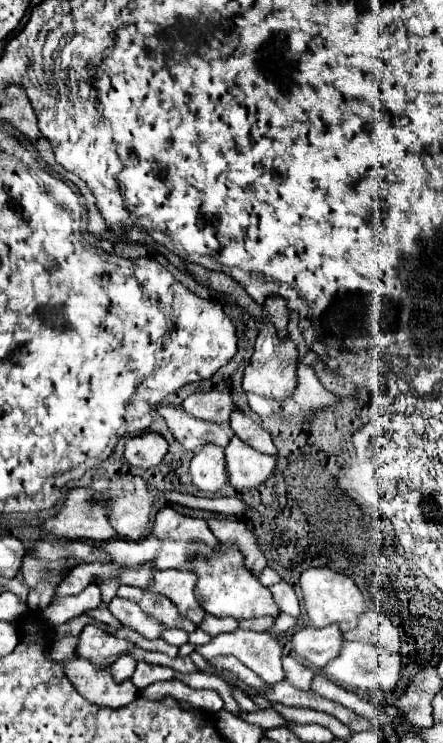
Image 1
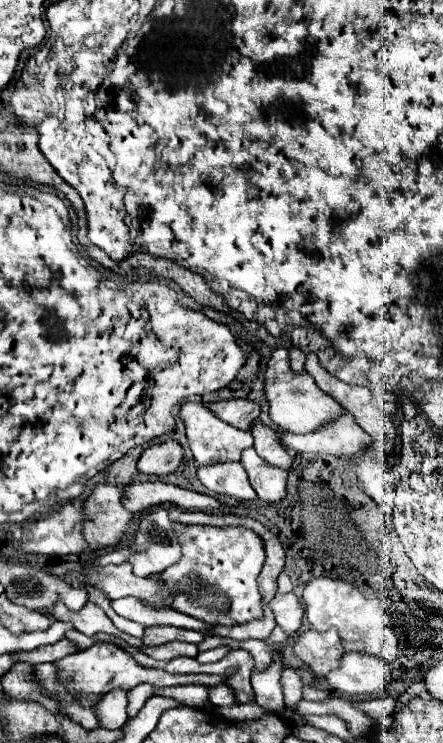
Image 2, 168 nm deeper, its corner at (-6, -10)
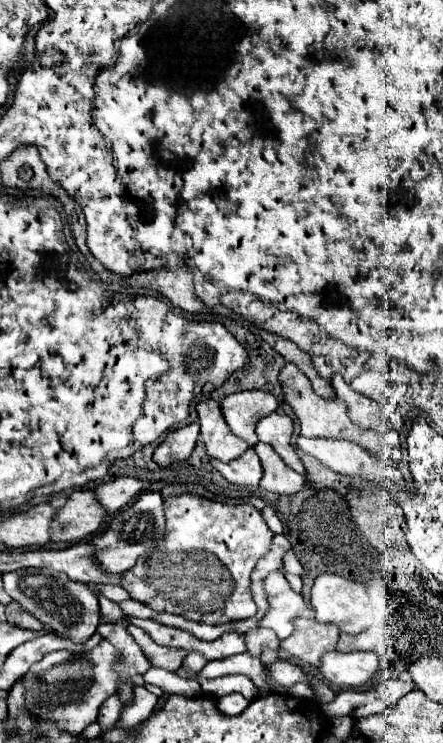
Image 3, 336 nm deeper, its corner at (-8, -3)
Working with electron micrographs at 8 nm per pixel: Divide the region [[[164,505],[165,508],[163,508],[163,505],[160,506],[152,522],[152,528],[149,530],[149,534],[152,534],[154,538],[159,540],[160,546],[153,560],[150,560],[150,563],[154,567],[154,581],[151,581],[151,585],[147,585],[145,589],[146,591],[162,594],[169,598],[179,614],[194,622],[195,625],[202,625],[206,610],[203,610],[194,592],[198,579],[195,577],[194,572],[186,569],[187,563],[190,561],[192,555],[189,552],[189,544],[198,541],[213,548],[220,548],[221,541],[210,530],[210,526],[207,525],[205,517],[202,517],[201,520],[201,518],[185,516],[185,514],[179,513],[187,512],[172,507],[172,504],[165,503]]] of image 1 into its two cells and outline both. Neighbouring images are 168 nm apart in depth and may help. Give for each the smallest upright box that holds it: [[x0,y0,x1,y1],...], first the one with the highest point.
[[149,503,221,570],[145,569,206,625]]

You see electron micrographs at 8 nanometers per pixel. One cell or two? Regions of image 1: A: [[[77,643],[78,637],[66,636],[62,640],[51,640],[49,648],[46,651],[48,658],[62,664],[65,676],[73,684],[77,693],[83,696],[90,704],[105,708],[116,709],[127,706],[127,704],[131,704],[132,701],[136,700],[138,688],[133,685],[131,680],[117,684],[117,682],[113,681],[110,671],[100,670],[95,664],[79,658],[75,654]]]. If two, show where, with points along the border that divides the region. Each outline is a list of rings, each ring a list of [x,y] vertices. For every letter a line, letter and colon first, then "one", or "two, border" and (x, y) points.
A: one

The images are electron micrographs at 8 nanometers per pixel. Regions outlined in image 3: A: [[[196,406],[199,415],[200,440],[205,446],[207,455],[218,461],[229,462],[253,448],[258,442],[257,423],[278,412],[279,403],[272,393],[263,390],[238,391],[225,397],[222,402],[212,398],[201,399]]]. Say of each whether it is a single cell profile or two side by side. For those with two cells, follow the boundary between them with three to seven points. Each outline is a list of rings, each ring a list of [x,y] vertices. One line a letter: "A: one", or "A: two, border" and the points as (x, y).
A: two, border (221, 402), (221, 412), (226, 425), (248, 447)

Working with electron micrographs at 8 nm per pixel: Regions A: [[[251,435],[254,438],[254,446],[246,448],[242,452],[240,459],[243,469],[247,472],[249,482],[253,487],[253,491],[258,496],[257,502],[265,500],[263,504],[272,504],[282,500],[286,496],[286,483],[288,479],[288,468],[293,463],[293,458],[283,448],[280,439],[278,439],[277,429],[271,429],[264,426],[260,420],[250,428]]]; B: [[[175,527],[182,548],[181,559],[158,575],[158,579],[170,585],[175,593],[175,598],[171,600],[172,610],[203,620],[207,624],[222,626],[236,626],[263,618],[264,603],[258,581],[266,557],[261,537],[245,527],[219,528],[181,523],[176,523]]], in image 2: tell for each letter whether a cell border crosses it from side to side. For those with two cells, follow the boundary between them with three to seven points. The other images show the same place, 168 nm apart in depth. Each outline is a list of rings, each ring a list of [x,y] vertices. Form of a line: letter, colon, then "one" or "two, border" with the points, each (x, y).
A: two, border (253, 447), (267, 462), (287, 470)
B: one

